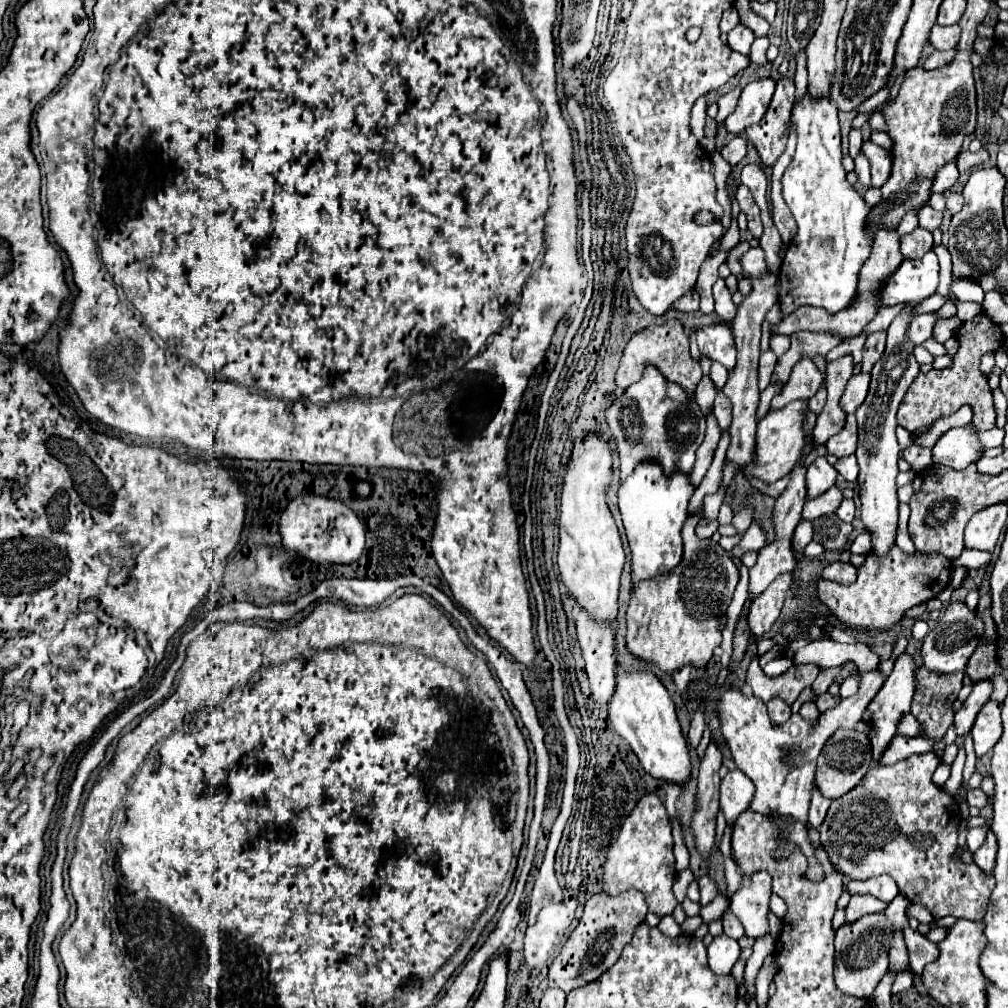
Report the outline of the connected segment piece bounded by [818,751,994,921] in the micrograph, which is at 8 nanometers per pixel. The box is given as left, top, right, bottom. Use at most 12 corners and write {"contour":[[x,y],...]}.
{"contour":[[932,751],[872,765],[820,843],[934,919],[982,919],[994,875],[954,857]]}

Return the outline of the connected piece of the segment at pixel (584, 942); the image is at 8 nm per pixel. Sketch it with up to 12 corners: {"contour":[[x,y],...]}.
{"contour":[[640,891],[592,895],[548,985],[564,993],[618,961],[648,913]]}

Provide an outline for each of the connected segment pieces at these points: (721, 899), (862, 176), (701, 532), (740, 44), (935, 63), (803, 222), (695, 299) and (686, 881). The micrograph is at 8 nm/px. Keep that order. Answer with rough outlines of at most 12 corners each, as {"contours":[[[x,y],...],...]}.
{"contours":[[[718,895],[712,903],[700,907],[704,923],[722,919],[728,899]],[[860,151],[854,159],[858,181],[870,187],[870,165]],[[718,521],[698,523],[696,535],[710,539],[718,529]],[[744,25],[728,33],[732,51],[750,55],[754,33]],[[956,49],[935,50],[927,57],[923,68],[933,70],[952,61]],[[830,99],[792,111],[782,195],[798,223],[782,319],[858,297],[870,207],[846,181]],[[690,291],[686,299],[678,299],[676,311],[694,313],[700,307],[700,297]],[[688,868],[677,874],[672,890],[679,903],[694,879]]]}

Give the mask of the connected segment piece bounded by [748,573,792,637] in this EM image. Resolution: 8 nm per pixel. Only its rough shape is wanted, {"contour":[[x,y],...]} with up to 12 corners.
{"contour":[[782,573],[752,603],[748,625],[764,637],[776,623],[792,573]]}

